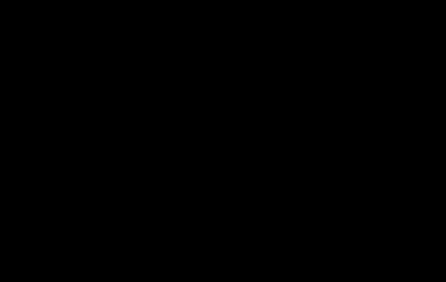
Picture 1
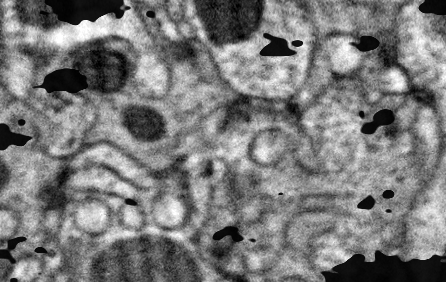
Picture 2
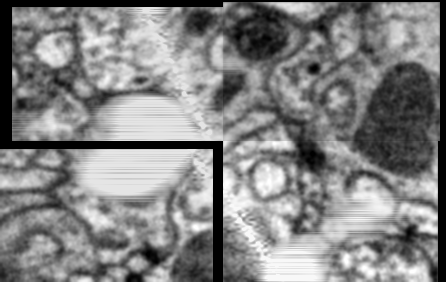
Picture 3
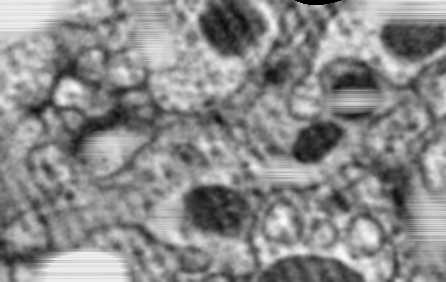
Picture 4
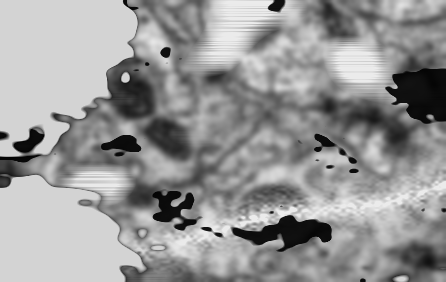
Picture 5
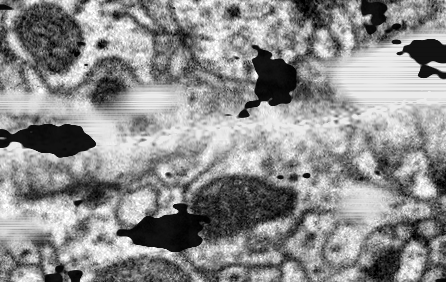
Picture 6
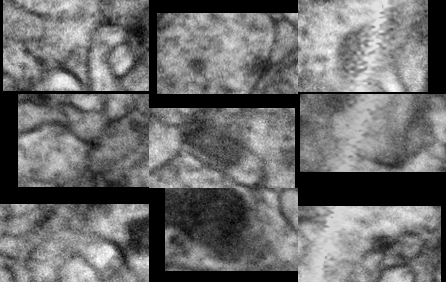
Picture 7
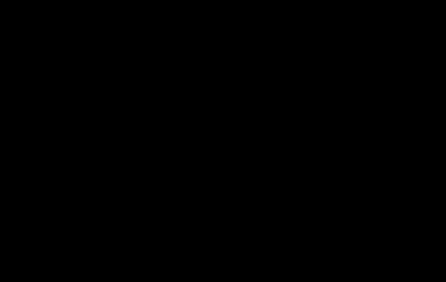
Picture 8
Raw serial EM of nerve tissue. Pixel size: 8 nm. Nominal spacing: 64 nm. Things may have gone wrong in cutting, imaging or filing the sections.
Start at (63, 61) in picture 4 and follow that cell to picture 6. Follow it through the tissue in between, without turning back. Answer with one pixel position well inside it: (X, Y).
(409, 11)

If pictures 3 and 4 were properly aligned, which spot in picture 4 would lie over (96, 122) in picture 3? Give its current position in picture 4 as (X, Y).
(160, 144)

